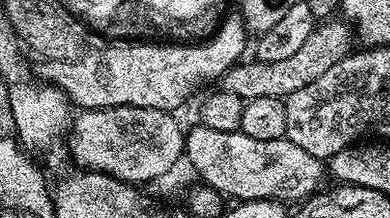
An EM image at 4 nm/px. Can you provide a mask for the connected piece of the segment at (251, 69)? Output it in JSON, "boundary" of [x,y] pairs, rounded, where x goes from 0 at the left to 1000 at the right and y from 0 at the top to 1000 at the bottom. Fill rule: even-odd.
{"boundary":[[[846,83],[831,101],[815,106],[803,133],[797,174],[777,193],[777,211],[759,248],[718,284],[674,284],[651,271],[649,294],[613,284],[608,298],[579,330],[572,353],[574,417],[613,431],[613,450],[641,459],[644,450],[728,450],[756,431],[756,413],[777,413],[777,394],[808,376],[859,284],[869,284],[892,257],[910,220],[910,147],[882,87]]]}

